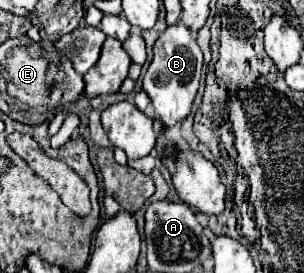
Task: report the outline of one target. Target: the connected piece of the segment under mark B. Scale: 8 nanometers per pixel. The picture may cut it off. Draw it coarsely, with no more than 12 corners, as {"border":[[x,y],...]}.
{"border":[[181,22],[155,42],[143,92],[153,120],[185,120],[203,54]]}

